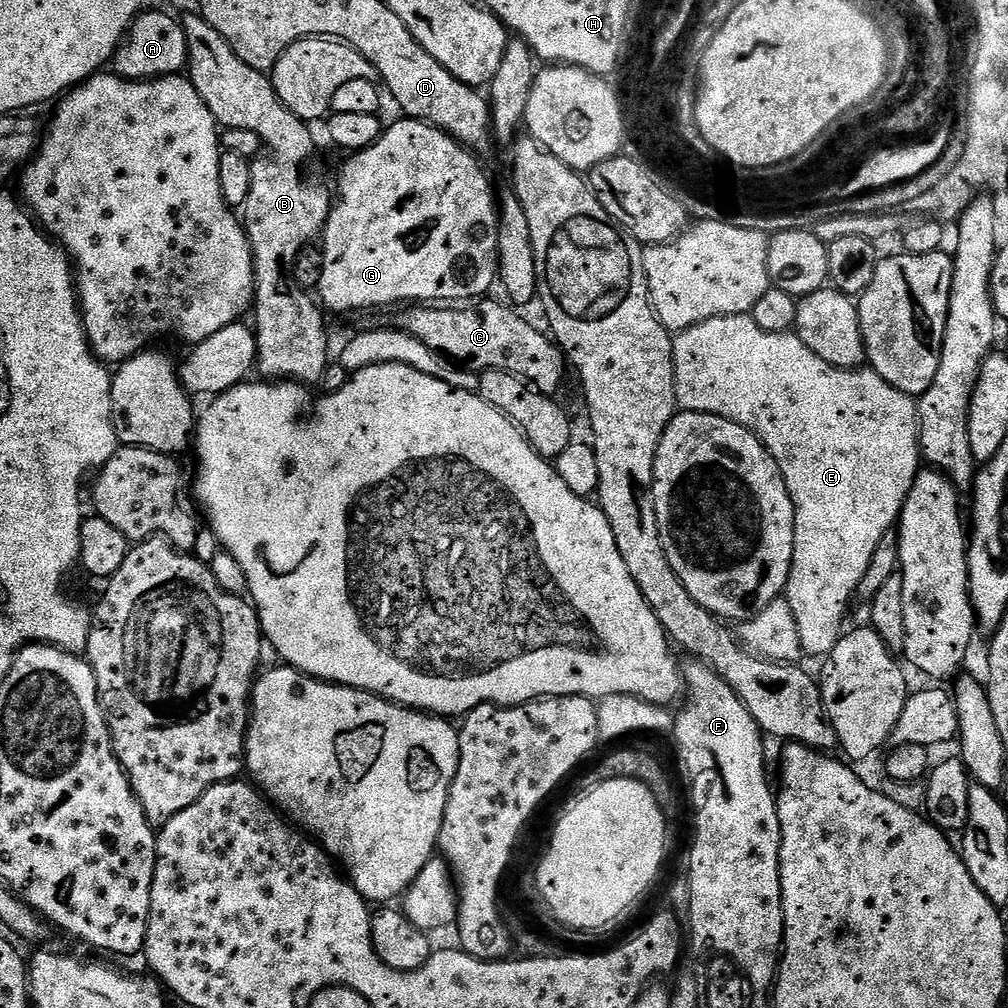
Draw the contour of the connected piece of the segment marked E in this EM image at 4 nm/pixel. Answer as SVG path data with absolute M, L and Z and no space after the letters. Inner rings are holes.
M751 315L715 316L701 324L695 324L679 333L672 341L672 361L676 367L676 403L683 411L714 414L742 426L754 433L764 443L766 450L778 462L778 470L782 470L782 478L786 482L786 490L794 502L794 558L790 566L790 578L786 589L786 599L798 624L801 646L808 656L827 657L840 640L845 631L844 615L848 612L848 603L854 600L858 586L870 566L870 558L874 558L874 550L882 542L884 536L893 531L900 519L900 511L910 494L910 486L914 486L916 473L922 467L920 454L920 423L916 417L917 401L913 397L902 394L902 390L894 390L890 382L886 382L877 372L871 370L853 370L851 368L835 368L830 362L822 362L806 342L797 336L795 331L782 334L770 334L752 320Z

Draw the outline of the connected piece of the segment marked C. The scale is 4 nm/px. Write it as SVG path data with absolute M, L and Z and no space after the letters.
M492 298L477 299L471 306L408 306L403 309L398 327L430 346L430 350L477 374L490 370L509 372L527 380L542 394L555 397L564 384L566 369L566 357L559 344L551 335L543 336L526 317L519 316L515 307L488 299Z

